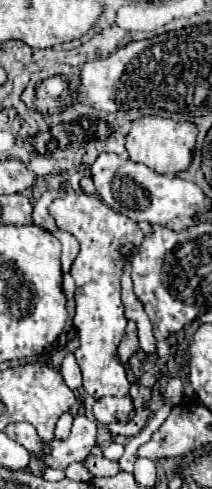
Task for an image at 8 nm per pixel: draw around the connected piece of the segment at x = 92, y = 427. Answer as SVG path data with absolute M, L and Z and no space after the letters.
M78 415L72 425L72 433L66 441L50 441L50 455L44 463L52 469L66 469L74 461L84 461L90 449L96 445L96 423L86 415Z

